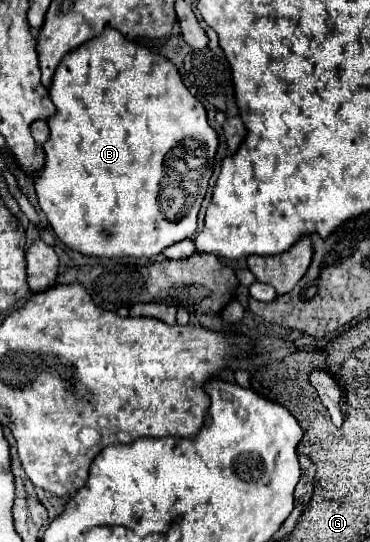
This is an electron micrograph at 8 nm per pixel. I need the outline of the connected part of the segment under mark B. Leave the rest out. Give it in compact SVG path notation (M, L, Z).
M104 30L100 36L84 42L84 46L76 48L56 68L50 98L56 106L56 114L48 120L50 124L50 138L44 142L46 166L36 178L36 194L38 204L44 210L54 234L72 250L86 254L86 256L100 256L100 258L116 258L116 256L156 256L162 254L164 248L190 238L196 232L196 220L202 206L202 200L208 190L208 180L214 168L214 156L218 152L218 136L208 124L208 114L204 104L184 86L178 68L164 56L152 52L148 46L142 46L134 40L124 38L118 30Z

